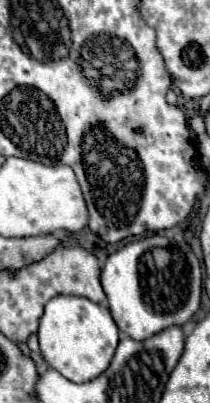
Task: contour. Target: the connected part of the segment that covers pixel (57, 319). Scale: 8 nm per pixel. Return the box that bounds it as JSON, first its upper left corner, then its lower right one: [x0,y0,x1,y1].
[39,295,117,383]

